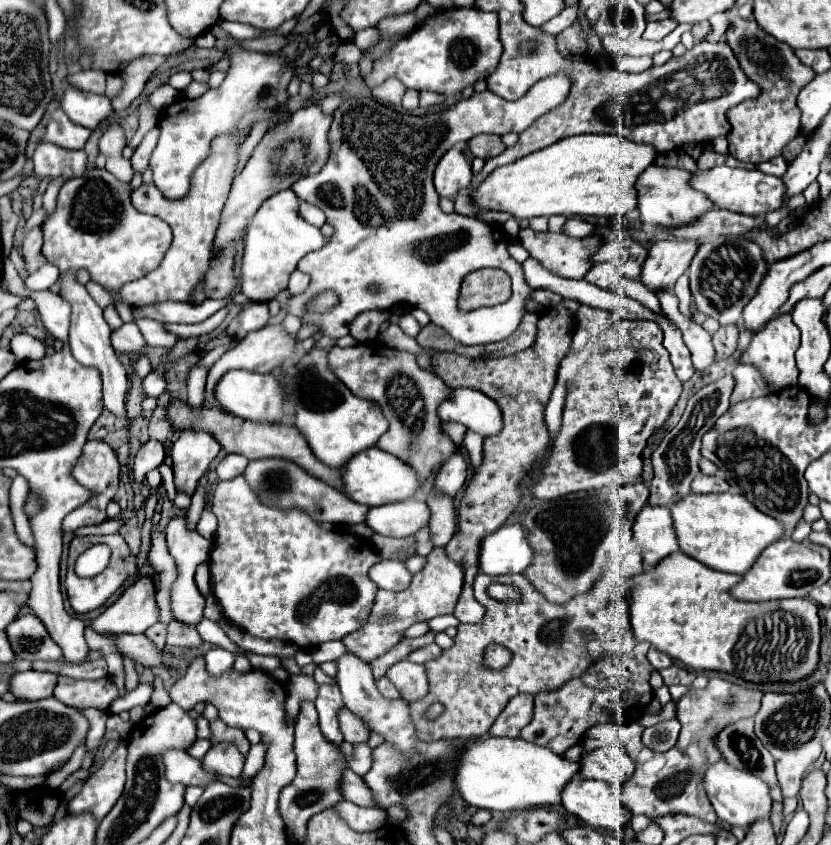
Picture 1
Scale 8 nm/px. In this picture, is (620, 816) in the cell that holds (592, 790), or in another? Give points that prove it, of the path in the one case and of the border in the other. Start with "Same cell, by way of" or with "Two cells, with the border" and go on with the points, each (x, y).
Same cell, by way of (604, 790), (612, 814)

